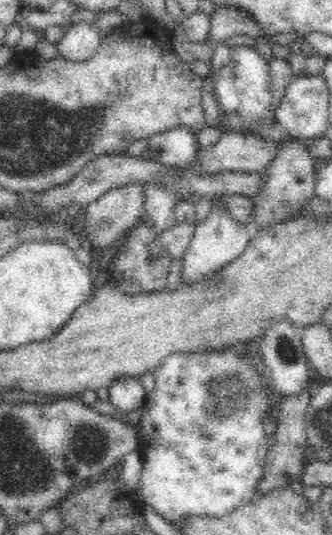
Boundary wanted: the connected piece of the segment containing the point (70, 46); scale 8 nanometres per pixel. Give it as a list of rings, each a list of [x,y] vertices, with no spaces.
[[[71,24],[71,30],[55,44],[61,52],[59,56],[73,62],[85,62],[87,58],[95,56],[103,44],[105,34],[93,24]]]

